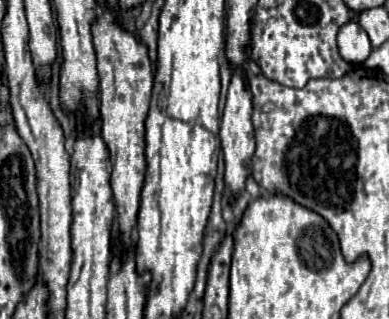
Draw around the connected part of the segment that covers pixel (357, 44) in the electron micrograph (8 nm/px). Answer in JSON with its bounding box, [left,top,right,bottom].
[337,21,371,63]

